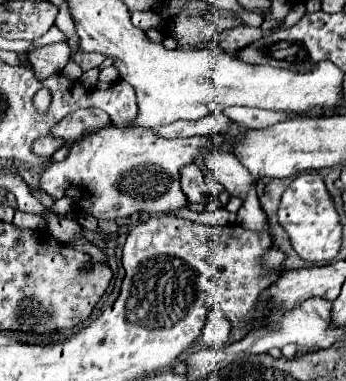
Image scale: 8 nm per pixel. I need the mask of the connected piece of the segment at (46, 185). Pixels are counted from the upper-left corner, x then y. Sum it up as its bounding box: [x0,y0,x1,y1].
[41,126,215,220]

